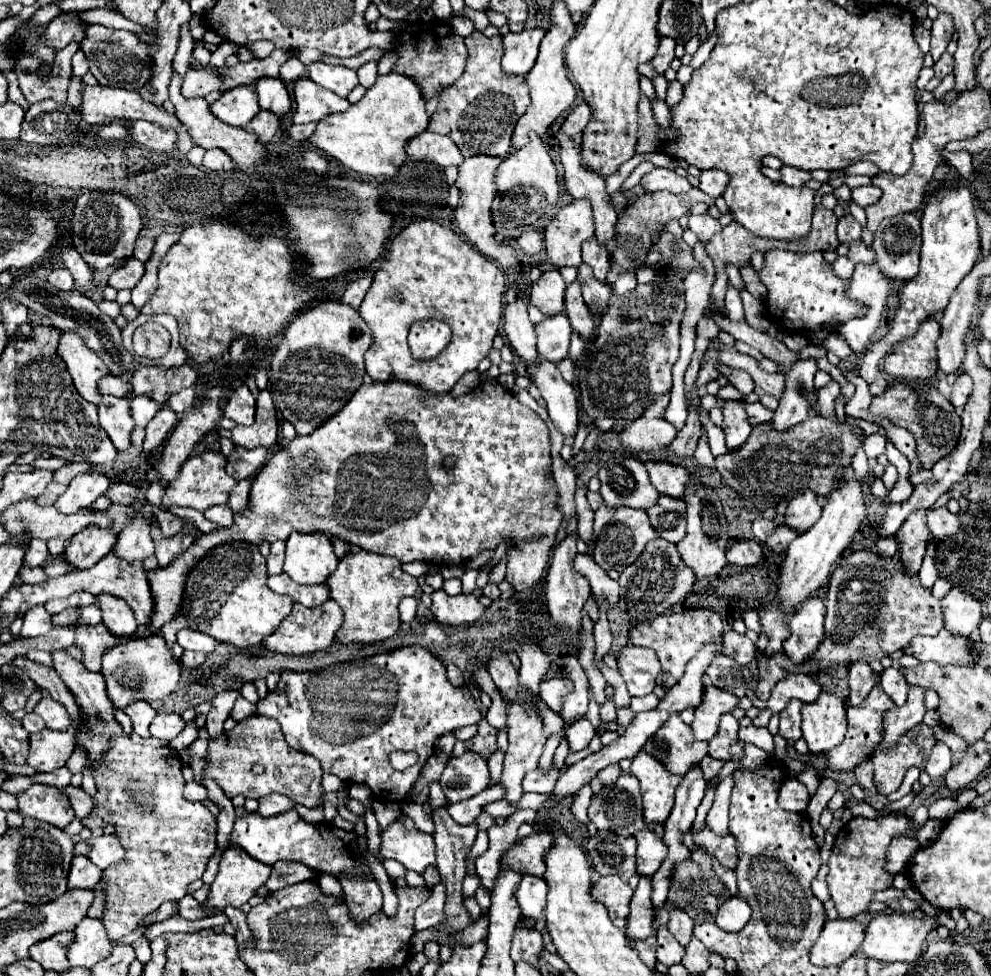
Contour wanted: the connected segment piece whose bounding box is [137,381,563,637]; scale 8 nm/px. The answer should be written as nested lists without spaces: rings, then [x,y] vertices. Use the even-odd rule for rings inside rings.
[[[385,381],[385,383],[373,383],[373,385],[361,385],[357,389],[357,393],[351,397],[351,401],[337,413],[333,415],[327,423],[323,423],[319,429],[315,429],[311,435],[307,437],[295,437],[285,449],[277,451],[267,465],[259,471],[259,475],[253,481],[251,487],[251,497],[249,497],[249,505],[245,511],[235,513],[235,523],[227,529],[217,529],[209,535],[199,537],[187,553],[181,553],[169,567],[159,567],[157,571],[149,573],[149,585],[151,585],[151,593],[155,597],[155,613],[151,617],[151,623],[147,627],[139,627],[139,635],[151,635],[157,633],[167,621],[173,619],[173,615],[179,611],[181,605],[181,595],[183,595],[183,587],[185,587],[185,579],[187,573],[191,571],[191,567],[195,567],[197,559],[201,559],[203,555],[207,555],[215,545],[227,543],[227,541],[249,541],[259,545],[261,541],[277,541],[283,539],[287,541],[291,531],[321,531],[325,535],[337,535],[341,539],[345,539],[351,545],[359,545],[365,551],[371,553],[379,553],[379,555],[391,555],[397,557],[401,563],[411,563],[411,561],[425,561],[425,563],[455,563],[461,565],[467,559],[483,553],[483,551],[493,551],[497,549],[503,541],[507,543],[507,575],[505,581],[509,581],[515,591],[527,591],[533,585],[537,585],[543,577],[545,571],[549,567],[551,561],[551,551],[555,547],[555,537],[557,537],[557,529],[563,521],[563,513],[559,509],[559,493],[557,493],[557,483],[553,479],[553,471],[551,471],[551,443],[549,443],[549,429],[547,423],[529,407],[521,405],[517,401],[517,397],[507,391],[503,385],[499,383],[483,383],[479,387],[475,387],[473,391],[455,397],[453,393],[445,393],[445,395],[433,395],[431,391],[415,385],[415,383],[407,383],[407,381]],[[447,457],[455,459],[453,467],[445,467],[443,461]]]

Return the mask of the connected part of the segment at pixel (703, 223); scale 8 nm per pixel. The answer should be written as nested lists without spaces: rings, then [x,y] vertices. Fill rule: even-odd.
[[[709,213],[705,215],[689,215],[689,229],[699,237],[699,239],[711,239],[721,231],[721,225],[715,217]]]

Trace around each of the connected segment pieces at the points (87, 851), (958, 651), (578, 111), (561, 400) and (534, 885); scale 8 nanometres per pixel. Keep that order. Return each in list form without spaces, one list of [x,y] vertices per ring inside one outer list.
[[[115,833],[113,835],[97,835],[97,837],[93,835],[85,841],[79,841],[75,845],[75,853],[89,857],[99,869],[105,869],[105,867],[117,863],[125,855],[125,851],[119,843],[119,837]]]
[[[943,629],[935,637],[915,637],[905,653],[915,655],[921,661],[937,661],[939,665],[967,665],[975,661],[967,645],[969,641],[965,637]]]
[[[579,103],[577,107],[573,107],[573,111],[569,113],[569,117],[563,123],[563,131],[567,135],[581,135],[583,127],[587,127],[587,123],[591,121],[591,107],[587,107],[587,103]]]
[[[541,361],[531,373],[531,381],[535,381],[537,387],[541,389],[541,395],[547,401],[547,411],[553,425],[565,437],[575,437],[577,425],[579,425],[577,395],[575,395],[575,389],[569,383],[565,383],[555,363]]]
[[[523,875],[521,885],[517,887],[517,901],[525,917],[543,917],[543,907],[547,899],[547,883],[541,877]]]

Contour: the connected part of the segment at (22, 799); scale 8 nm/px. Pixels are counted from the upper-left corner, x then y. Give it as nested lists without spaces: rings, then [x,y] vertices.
[[[31,785],[17,795],[17,803],[23,817],[33,817],[59,829],[65,829],[67,823],[75,817],[69,799],[51,785]]]

